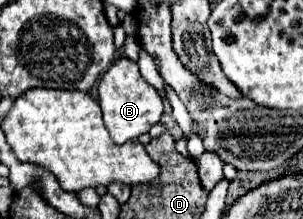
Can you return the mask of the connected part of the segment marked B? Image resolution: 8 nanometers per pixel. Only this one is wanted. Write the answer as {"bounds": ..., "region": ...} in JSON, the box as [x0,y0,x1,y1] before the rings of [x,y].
{"bounds":[98,56,164,144],"region":[[[126,56],[114,62],[112,68],[102,76],[98,84],[98,102],[104,112],[106,128],[116,144],[124,144],[126,140],[138,138],[140,134],[148,132],[150,126],[156,124],[164,112],[164,104],[156,88],[142,78],[138,64]]]}

